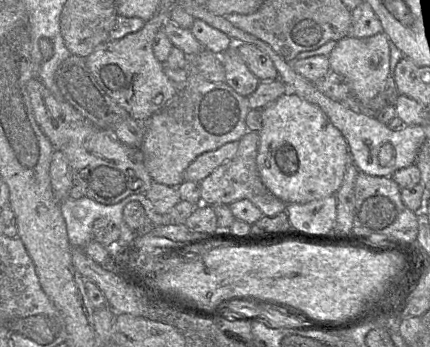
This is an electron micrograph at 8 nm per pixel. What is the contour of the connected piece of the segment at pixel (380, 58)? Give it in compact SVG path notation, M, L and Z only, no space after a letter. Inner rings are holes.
M384 32L365 38L347 36L337 42L328 57L331 71L347 78L351 95L361 103L362 110L362 105L384 89L390 75L391 42Z

